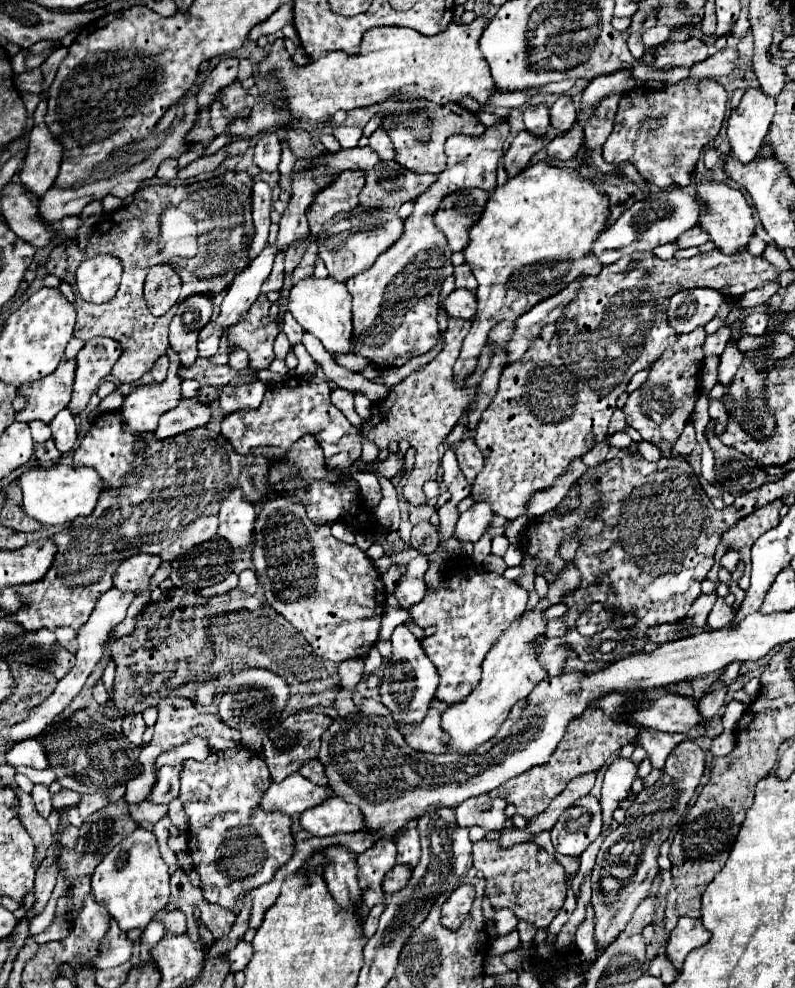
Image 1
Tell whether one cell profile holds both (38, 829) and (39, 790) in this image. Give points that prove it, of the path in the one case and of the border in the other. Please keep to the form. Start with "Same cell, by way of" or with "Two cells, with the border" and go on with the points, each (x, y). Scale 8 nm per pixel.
Two cells, with the border (30, 793), (31, 797), (33, 798), (35, 807), (37, 808), (37, 811), (47, 820)

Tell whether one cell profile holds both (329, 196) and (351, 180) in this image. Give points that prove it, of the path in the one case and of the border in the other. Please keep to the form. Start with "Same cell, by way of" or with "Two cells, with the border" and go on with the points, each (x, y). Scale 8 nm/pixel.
Same cell, by way of (342, 193)

